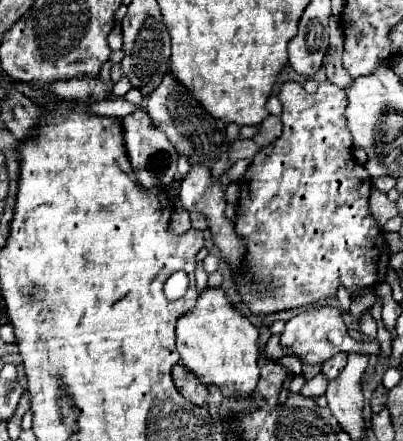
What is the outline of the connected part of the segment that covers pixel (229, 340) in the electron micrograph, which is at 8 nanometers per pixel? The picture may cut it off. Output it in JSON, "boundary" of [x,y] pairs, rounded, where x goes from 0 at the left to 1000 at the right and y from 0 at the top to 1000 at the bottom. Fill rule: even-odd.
{"boundary":[[[514,649],[494,662],[484,698],[439,730],[439,794],[449,825],[499,857],[504,871],[533,871],[553,893],[618,893],[643,862],[638,744],[568,680],[553,653]]]}

